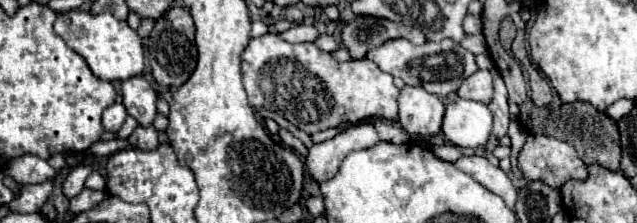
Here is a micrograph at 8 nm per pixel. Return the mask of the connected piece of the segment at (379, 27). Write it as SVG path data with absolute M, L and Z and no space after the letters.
M354 17L342 27L342 41L348 47L352 59L362 59L370 49L378 47L388 39L404 37L414 45L424 43L424 33L420 29L394 23L388 19L376 17Z

